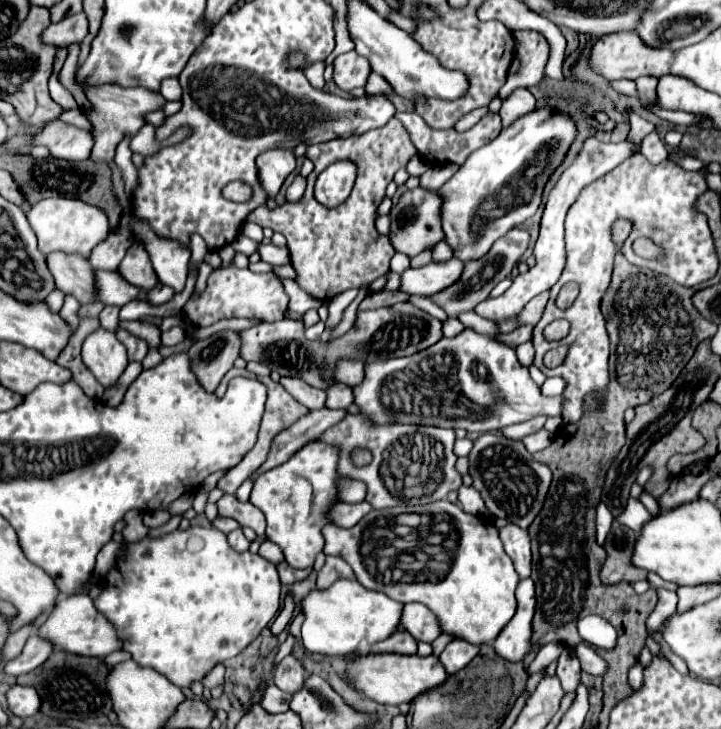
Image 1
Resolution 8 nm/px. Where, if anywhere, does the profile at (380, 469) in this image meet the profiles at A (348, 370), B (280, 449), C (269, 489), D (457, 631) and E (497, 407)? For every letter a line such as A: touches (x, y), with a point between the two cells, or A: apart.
A: apart
B: touches (332, 425)
C: touches (337, 455)
D: touches (409, 503)
E: touches (404, 423)

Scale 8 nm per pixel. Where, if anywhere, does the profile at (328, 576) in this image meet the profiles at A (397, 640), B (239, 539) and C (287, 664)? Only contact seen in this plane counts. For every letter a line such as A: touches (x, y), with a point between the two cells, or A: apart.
A: apart
B: apart
C: apart

